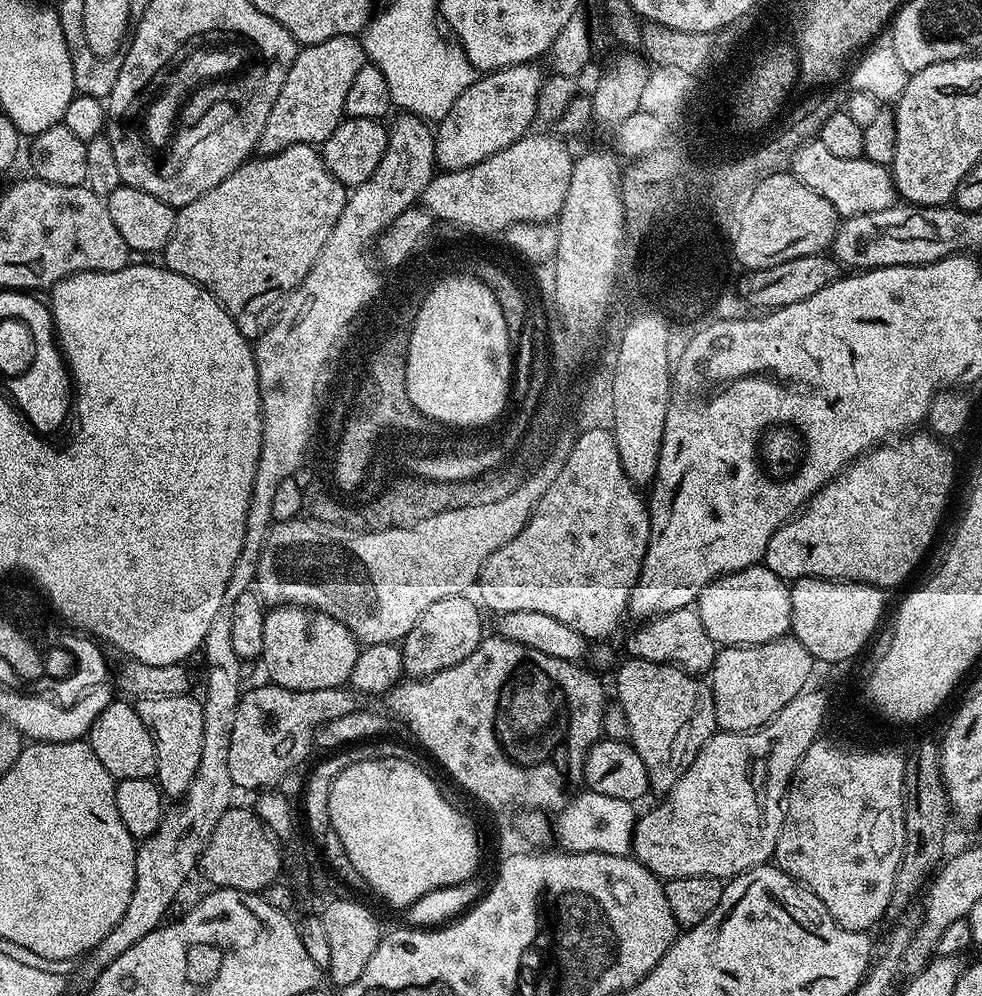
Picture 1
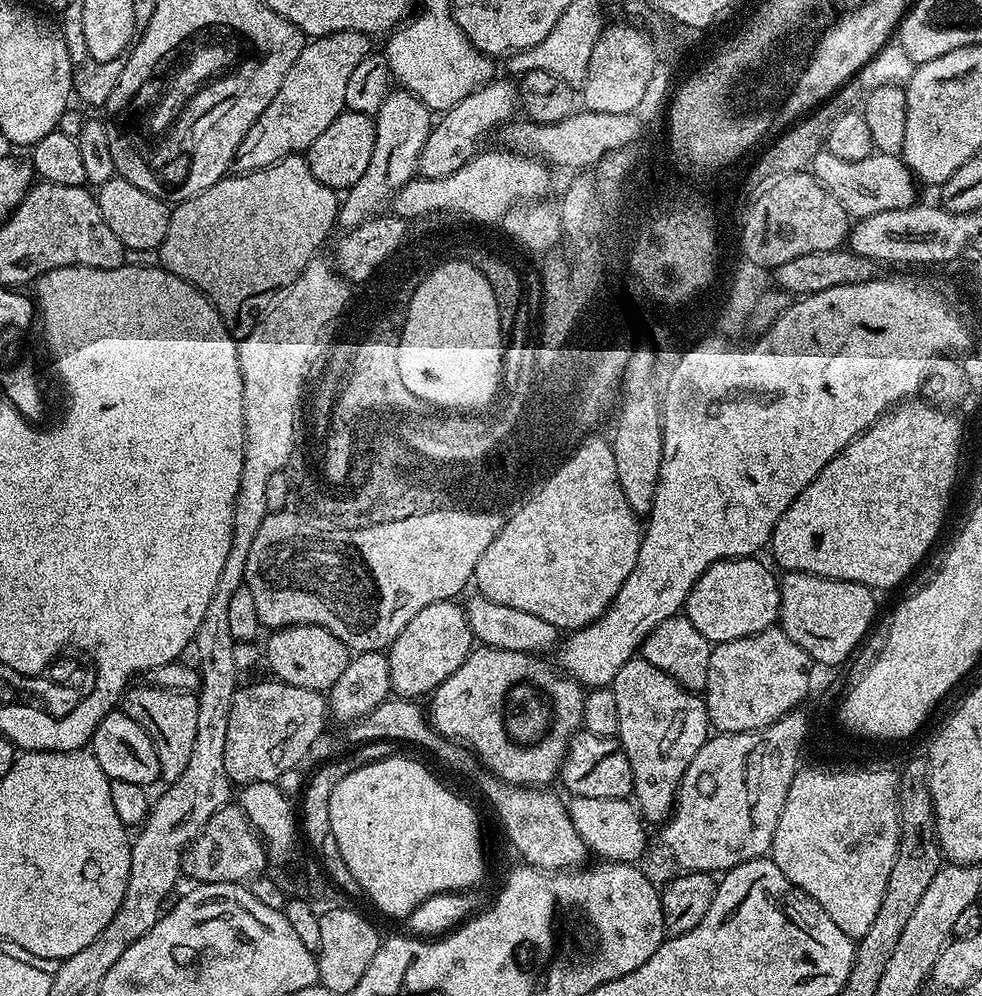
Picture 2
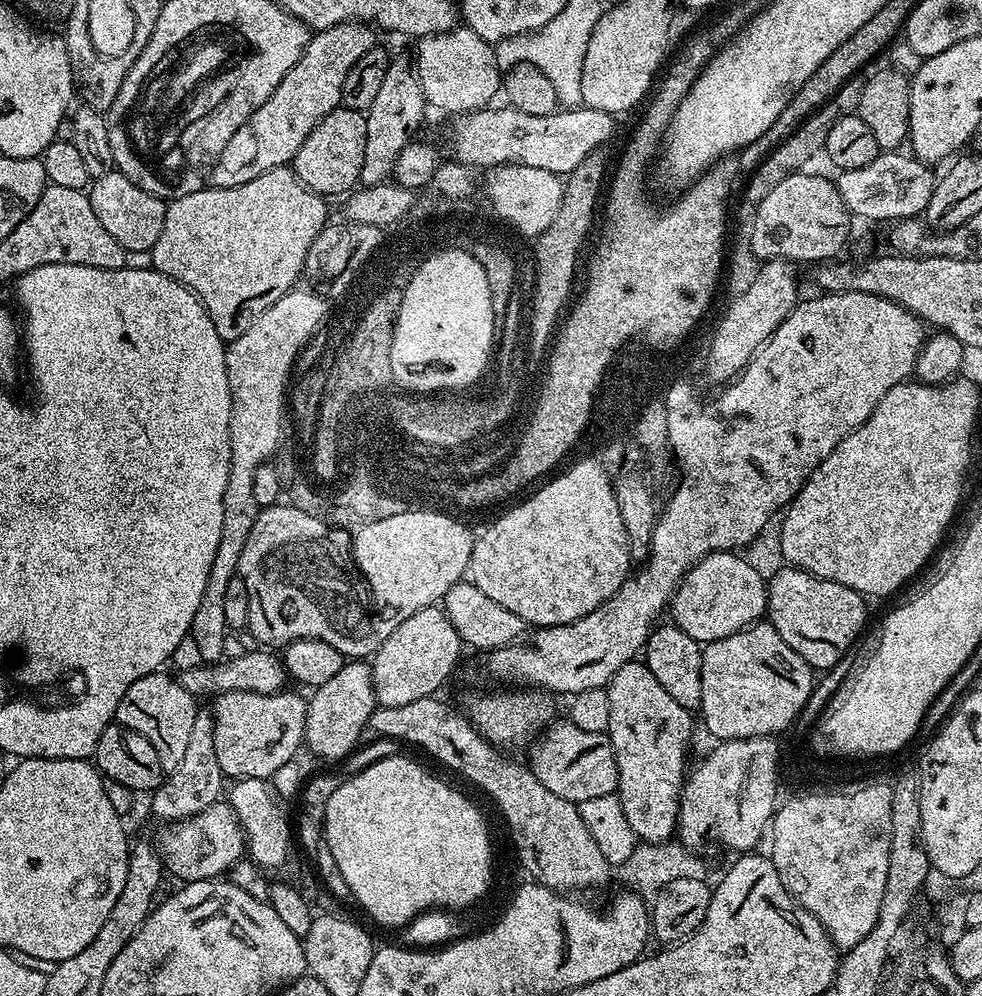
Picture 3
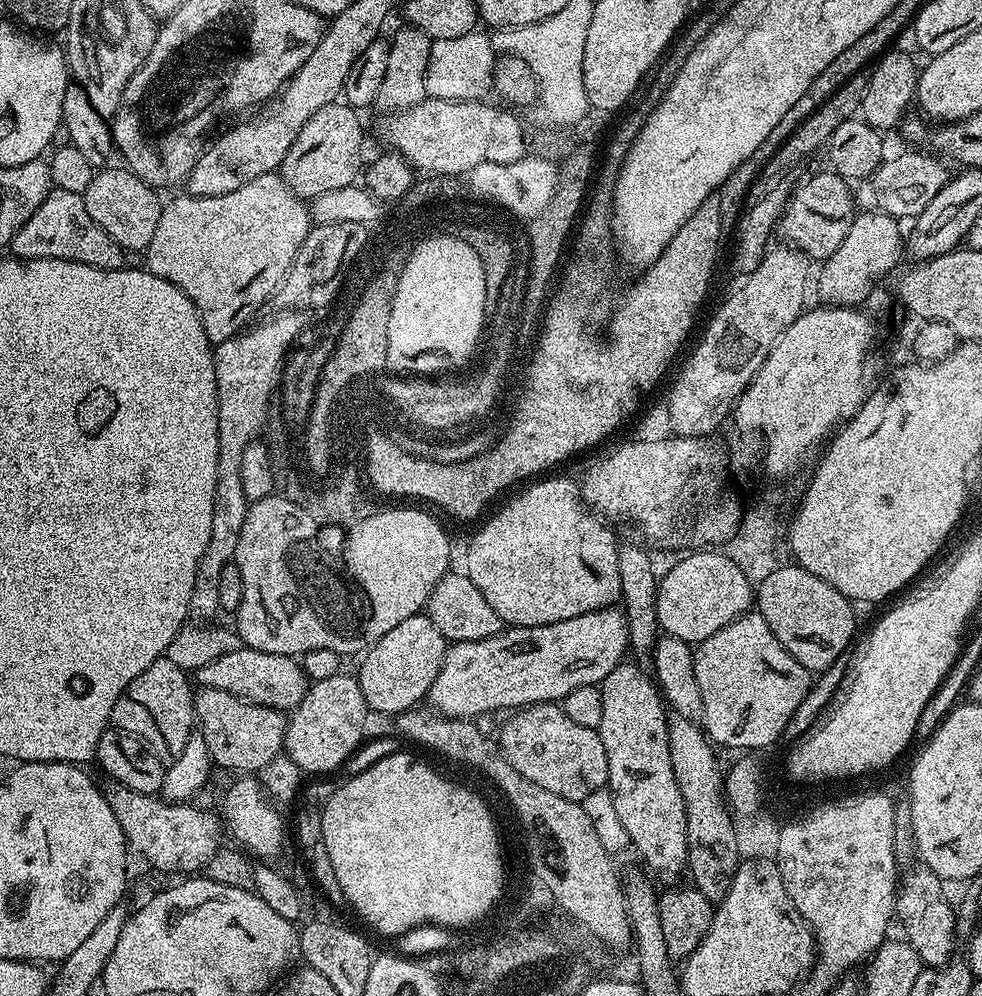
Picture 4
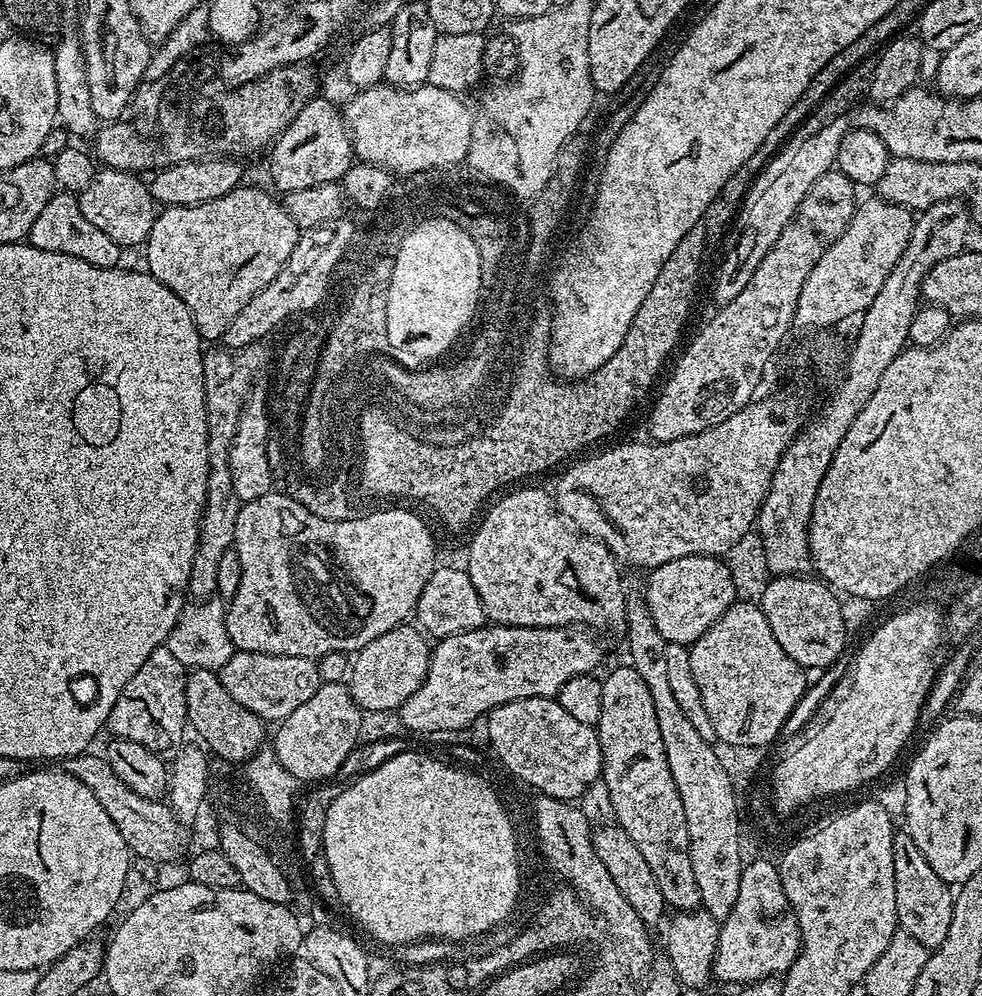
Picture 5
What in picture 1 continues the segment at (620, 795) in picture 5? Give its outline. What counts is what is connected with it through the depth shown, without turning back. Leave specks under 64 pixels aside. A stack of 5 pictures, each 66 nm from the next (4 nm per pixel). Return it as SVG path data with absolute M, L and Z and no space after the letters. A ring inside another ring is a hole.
M625 659L625 664L616 672L616 696L615 699L622 706L626 714L626 726L628 727L628 740L632 748L642 758L642 766L646 766L648 786L653 793L666 794L682 778L682 774L694 762L698 750L714 733L718 731L716 715L714 714L714 698L712 689L704 684L699 675L684 671L675 664L659 664L649 660Z

